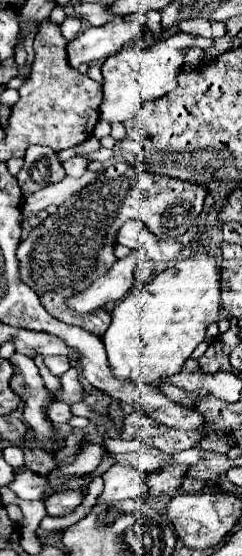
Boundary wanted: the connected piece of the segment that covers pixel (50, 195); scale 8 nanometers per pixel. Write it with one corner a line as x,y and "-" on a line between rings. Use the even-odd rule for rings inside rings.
87,170
81,178
69,178
67,176
61,182
57,182
53,186
45,186
43,190
27,196
25,204
23,204
23,216
31,216
39,210
45,210
51,204
61,206
61,202
67,202
73,194
77,194
77,190
83,190
89,182
93,182
93,178
97,178
97,174
101,174
101,172

